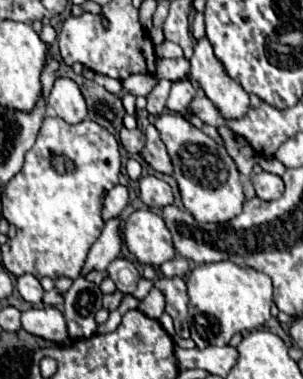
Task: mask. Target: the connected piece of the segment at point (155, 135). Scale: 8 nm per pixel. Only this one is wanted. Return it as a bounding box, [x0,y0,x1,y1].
[140,124,172,174]

